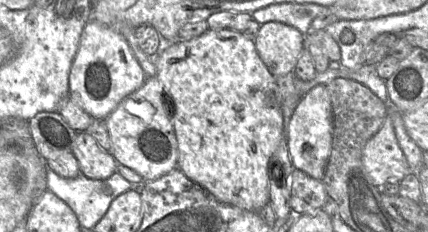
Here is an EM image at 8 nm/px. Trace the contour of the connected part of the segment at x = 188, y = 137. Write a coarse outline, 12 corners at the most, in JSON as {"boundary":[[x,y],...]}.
{"boundary":[[242,32],[169,43],[156,69],[177,168],[259,212],[283,138]]}

